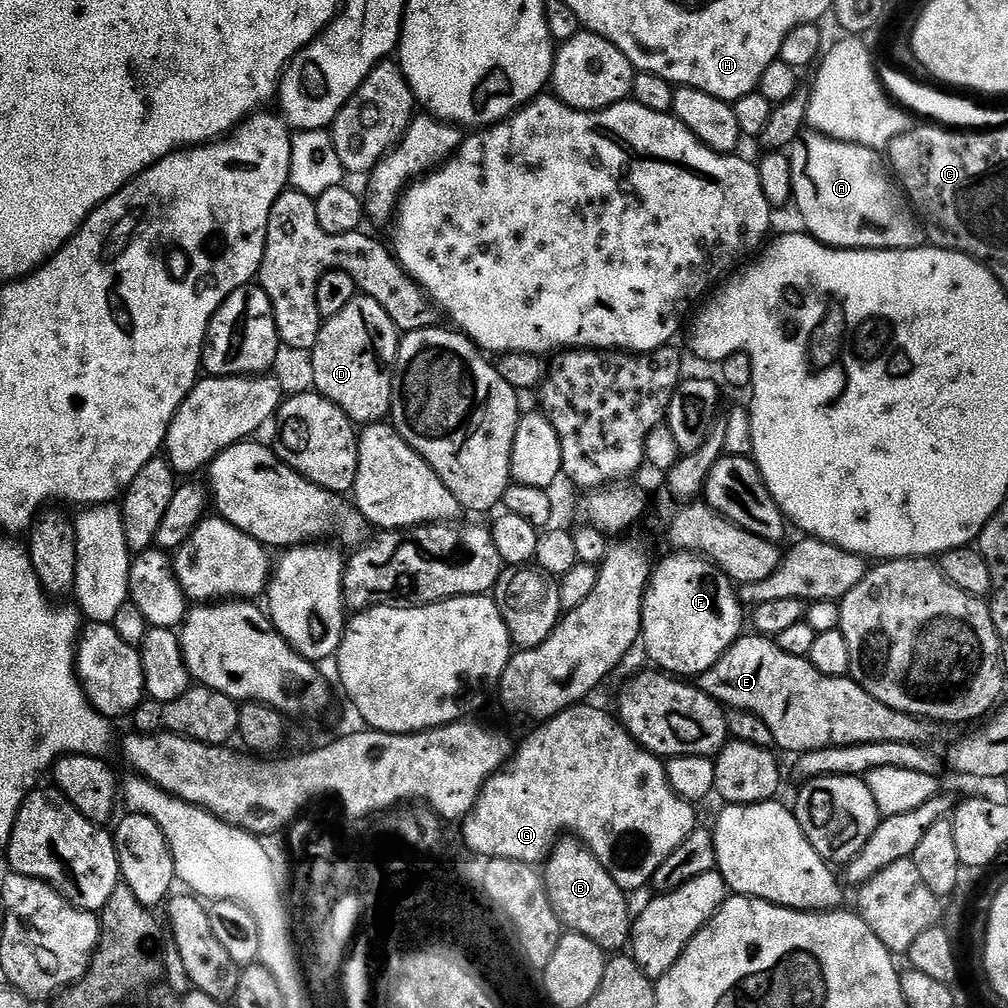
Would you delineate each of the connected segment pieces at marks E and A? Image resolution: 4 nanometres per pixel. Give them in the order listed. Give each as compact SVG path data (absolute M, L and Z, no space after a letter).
M748 635L724 651L724 657L699 677L698 687L729 709L755 715L768 727L777 749L788 744L785 753L801 754L832 745L874 744L876 736L900 736L900 712L880 708L882 702L866 694L855 680L819 672L811 659L786 654L767 635Z
M808 130L791 144L792 194L794 205L796 204L801 218L804 219L803 227L820 243L837 250L899 250L925 247L925 225L918 219L899 183L890 175L881 153L875 147L865 146L860 142L852 143L854 144L843 144L840 140L831 140L828 136L819 136L818 133Z

